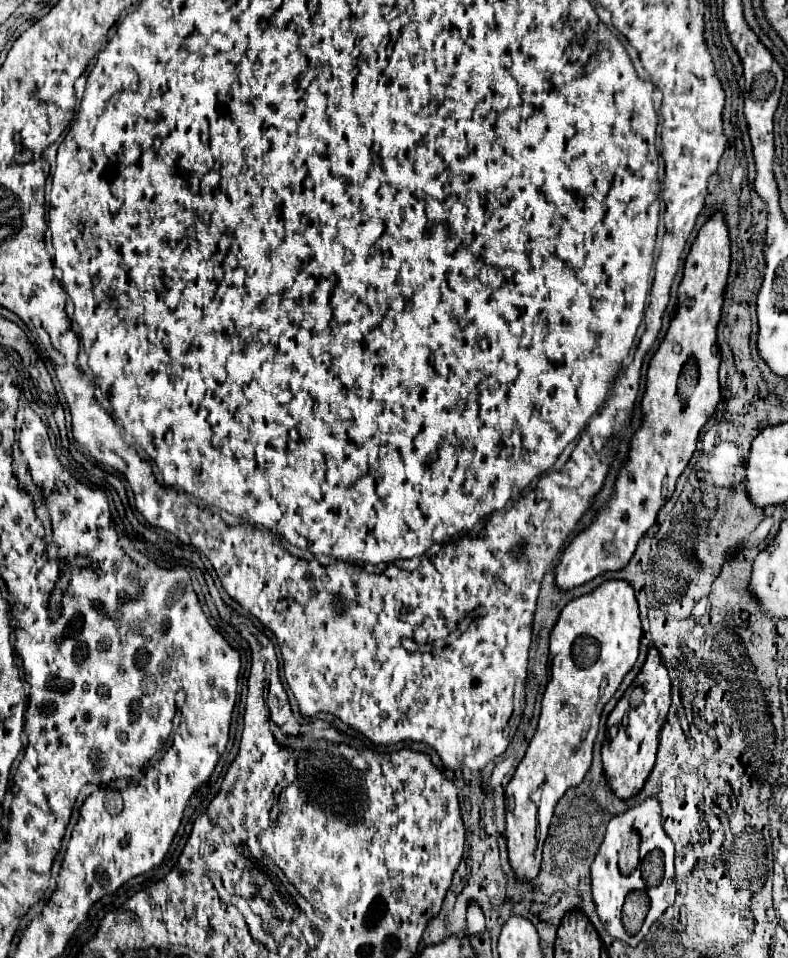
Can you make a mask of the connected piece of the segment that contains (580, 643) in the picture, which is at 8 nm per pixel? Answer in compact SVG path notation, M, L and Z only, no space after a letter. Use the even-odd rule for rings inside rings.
M603 581L593 593L587 593L587 595L581 595L569 601L557 625L553 627L551 647L549 647L551 649L549 683L547 683L547 689L541 701L541 717L539 717L537 733L529 741L525 757L521 759L515 775L505 787L505 839L507 839L507 855L509 855L511 869L515 873L515 879L527 879L527 881L535 879L539 873L539 863L541 863L541 859L535 859L533 855L537 849L537 839L535 839L537 805L529 799L529 793L543 785L543 801L541 801L539 811L543 813L543 837L545 837L557 801L563 797L563 793L569 787L579 785L591 767L593 741L595 741L597 727L599 727L599 715L605 703L611 699L611 695L621 685L623 677L633 669L637 655L639 655L639 639L641 639L639 607L637 607L635 591L627 581ZM603 681L607 681L605 691L601 691Z

